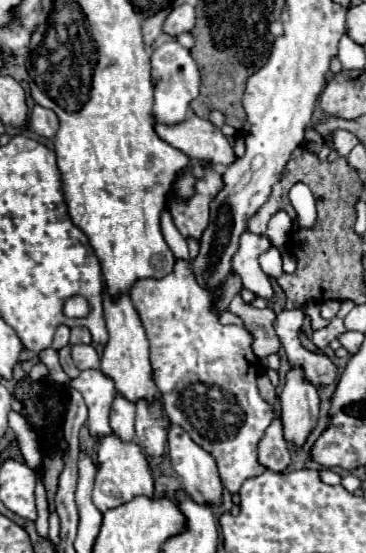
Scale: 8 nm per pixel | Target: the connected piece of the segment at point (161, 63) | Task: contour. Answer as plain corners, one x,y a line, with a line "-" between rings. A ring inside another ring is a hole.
167,41
151,53
151,81
153,81
153,115
161,123
181,123
187,115
189,103
199,95
199,69
191,53
177,41

